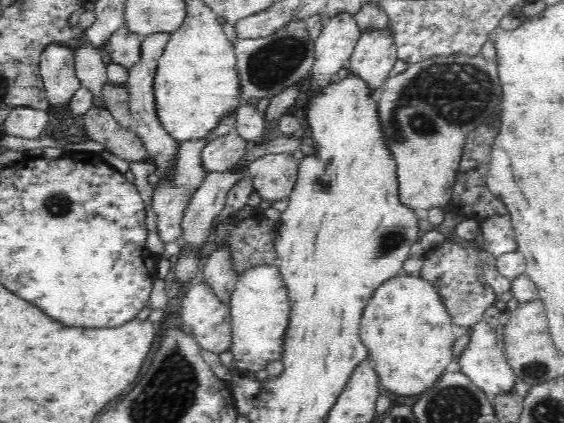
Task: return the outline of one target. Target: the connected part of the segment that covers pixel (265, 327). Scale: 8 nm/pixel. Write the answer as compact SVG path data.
M276 264L258 265L241 272L235 280L235 287L230 300L230 324L232 324L232 336L230 336L230 352L234 358L232 366L241 371L263 375L270 362L281 360L283 347L289 321L291 318L291 307L287 286L281 277Z

